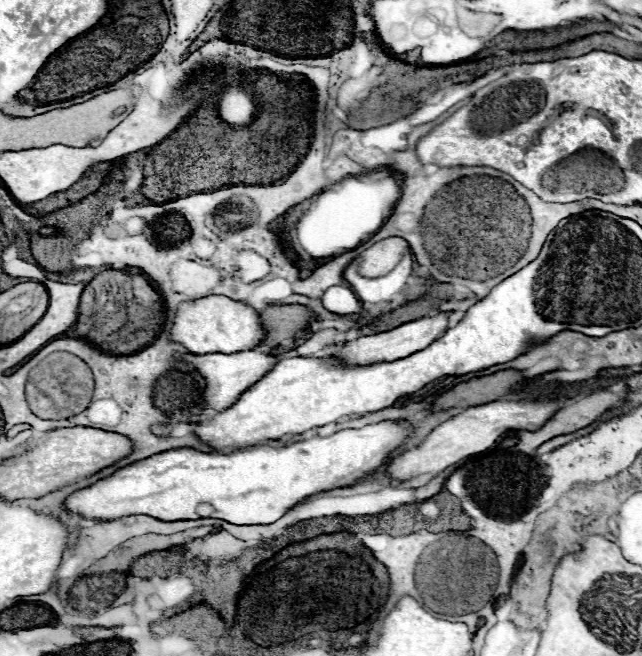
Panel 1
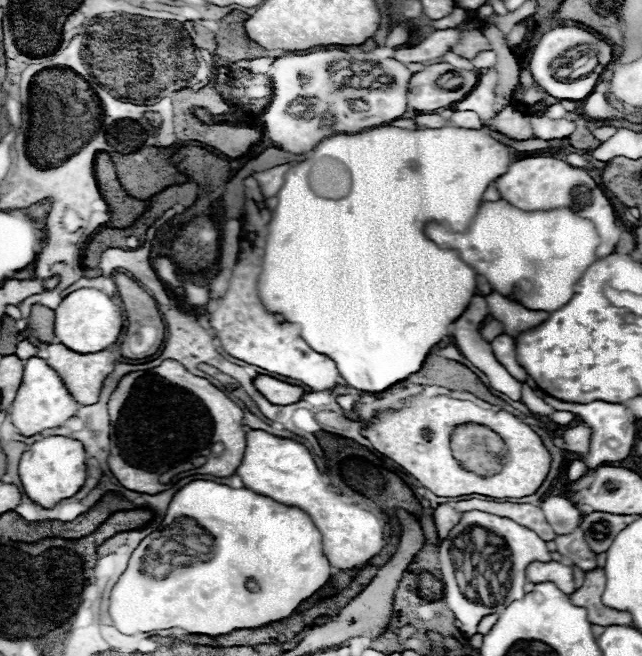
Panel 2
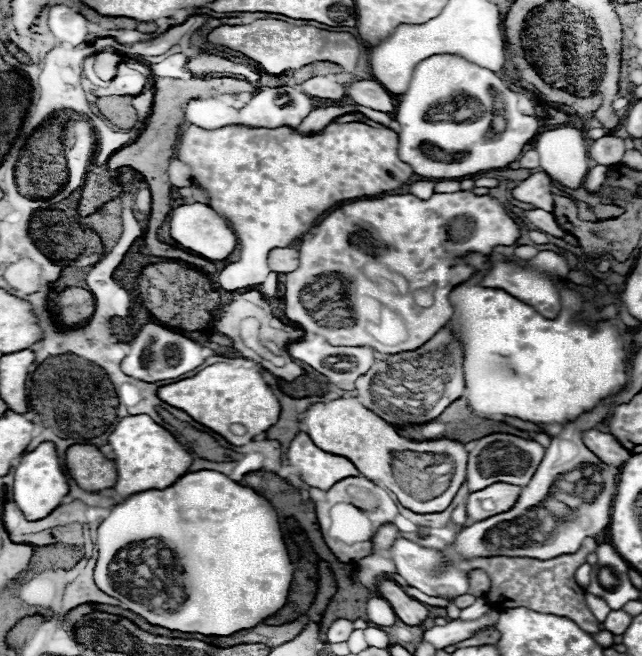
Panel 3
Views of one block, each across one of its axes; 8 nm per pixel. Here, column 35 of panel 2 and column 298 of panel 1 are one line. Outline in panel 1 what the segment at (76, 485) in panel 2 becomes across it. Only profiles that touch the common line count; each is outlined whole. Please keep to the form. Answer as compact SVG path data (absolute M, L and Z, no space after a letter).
M406 420L398 422L380 422L370 424L360 430L340 430L326 438L312 438L304 442L296 442L284 448L272 446L248 446L242 450L234 450L230 454L206 454L192 448L178 448L168 450L162 454L154 454L150 458L138 460L128 464L108 478L102 478L82 490L72 492L66 502L64 510L68 516L82 516L90 520L118 520L124 516L144 514L164 522L174 520L198 520L198 518L222 518L232 524L272 524L280 516L286 514L294 504L302 502L304 498L332 488L350 486L364 476L376 472L386 460L392 450L396 450L406 434L410 424Z

